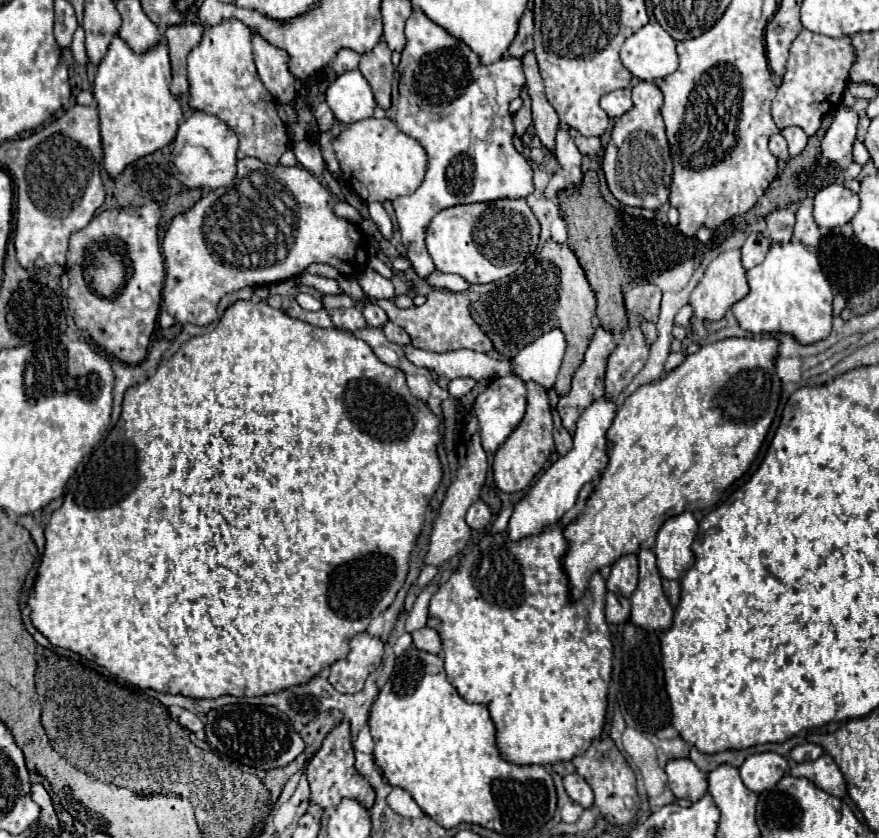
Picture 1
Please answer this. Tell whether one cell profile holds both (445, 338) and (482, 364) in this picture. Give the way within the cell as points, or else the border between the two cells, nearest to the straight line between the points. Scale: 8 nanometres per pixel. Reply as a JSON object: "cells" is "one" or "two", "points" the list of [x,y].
{"cells":"two","points":[[410,344],[418,349],[433,351],[434,353],[445,353],[446,351],[464,348],[488,354]]}

